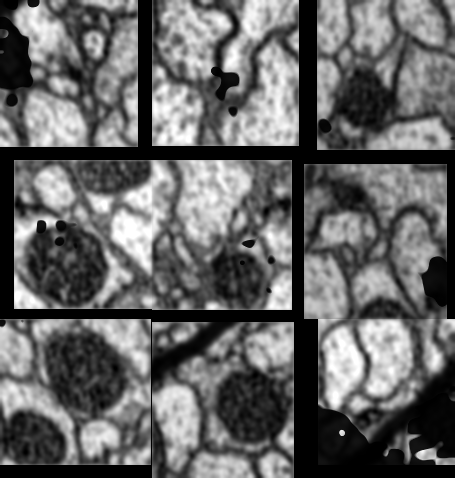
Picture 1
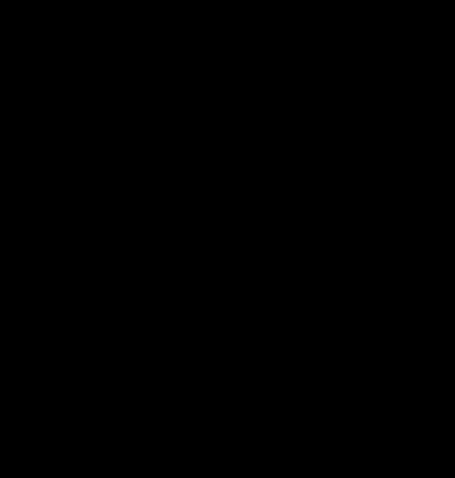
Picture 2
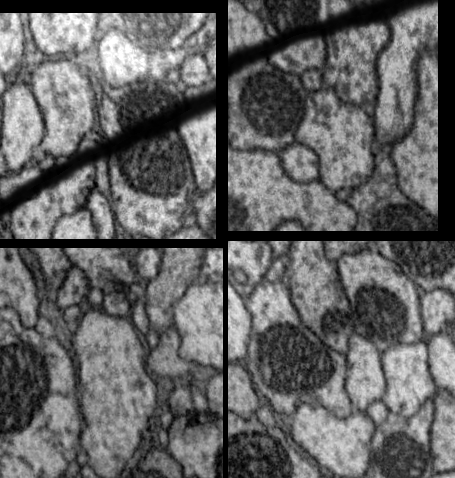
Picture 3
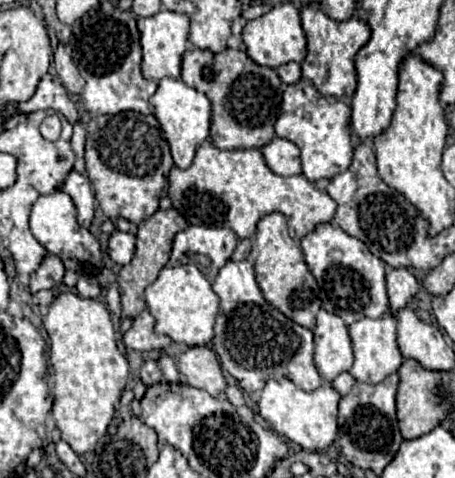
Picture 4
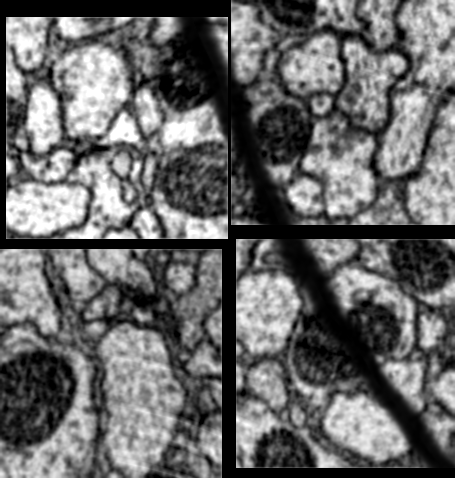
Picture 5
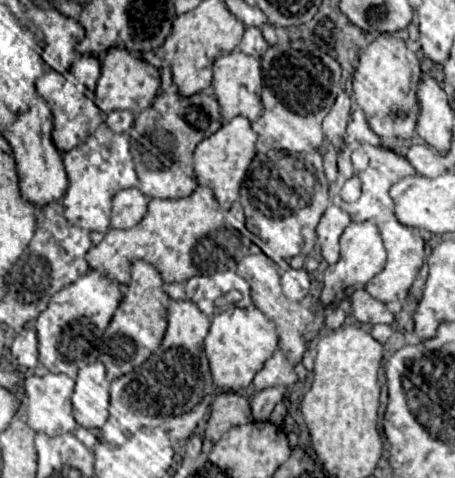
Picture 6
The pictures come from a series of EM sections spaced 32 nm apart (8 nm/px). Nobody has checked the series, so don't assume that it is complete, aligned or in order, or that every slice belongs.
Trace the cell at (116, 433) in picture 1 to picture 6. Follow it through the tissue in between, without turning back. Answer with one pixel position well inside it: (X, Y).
(24, 349)

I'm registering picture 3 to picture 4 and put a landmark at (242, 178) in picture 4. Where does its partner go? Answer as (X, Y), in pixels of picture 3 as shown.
(260, 181)

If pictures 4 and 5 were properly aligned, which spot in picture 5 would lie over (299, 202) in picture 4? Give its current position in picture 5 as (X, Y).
(321, 247)

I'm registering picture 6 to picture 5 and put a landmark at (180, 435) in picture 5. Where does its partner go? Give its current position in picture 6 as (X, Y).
(307, 445)

